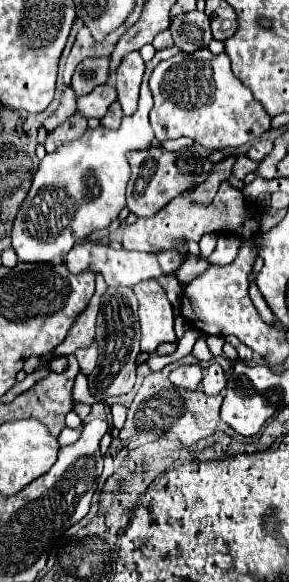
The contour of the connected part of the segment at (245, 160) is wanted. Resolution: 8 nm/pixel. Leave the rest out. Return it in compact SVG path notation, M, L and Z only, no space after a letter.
M247 155L237 157L235 167L233 167L233 171L235 171L235 175L237 175L239 179L243 179L247 173L251 173L251 171L255 171L255 169L257 169L257 163L255 163L255 161L251 161Z

